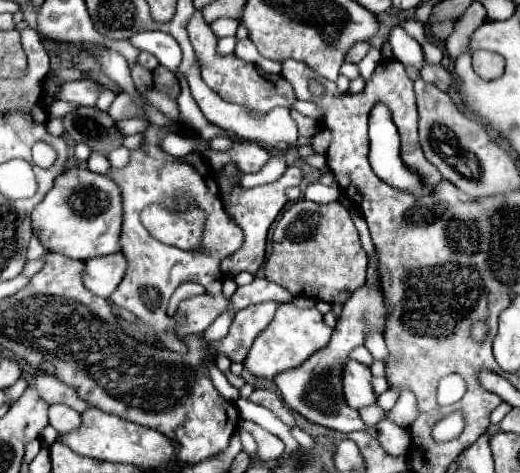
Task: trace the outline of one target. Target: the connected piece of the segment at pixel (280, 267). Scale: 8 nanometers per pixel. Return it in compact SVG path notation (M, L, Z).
M301 199L281 213L273 233L273 253L267 259L263 271L267 281L281 285L291 295L303 295L303 297L327 301L331 305L343 305L353 295L353 291L357 291L365 283L367 253L361 247L359 233L351 221L349 211L339 201L319 205L319 203Z

